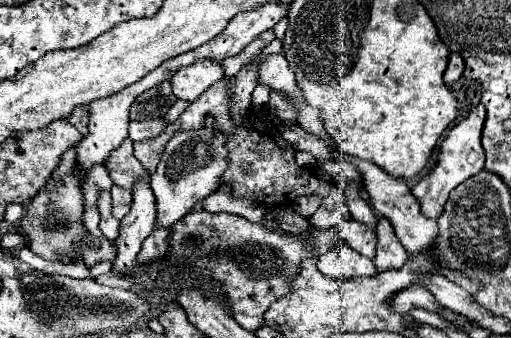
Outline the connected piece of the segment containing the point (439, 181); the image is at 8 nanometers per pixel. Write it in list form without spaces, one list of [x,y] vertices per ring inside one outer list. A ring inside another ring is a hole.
[[[482,104],[474,106],[472,112],[460,124],[456,124],[448,132],[448,136],[444,138],[434,170],[412,188],[412,196],[418,200],[420,212],[426,218],[434,218],[436,220],[442,214],[442,210],[444,210],[444,204],[448,200],[448,194],[458,184],[462,184],[464,180],[468,180],[470,176],[478,174],[484,168],[484,148],[482,148],[482,142],[480,142],[482,140],[482,130],[484,130],[484,120],[486,120],[484,106]]]

